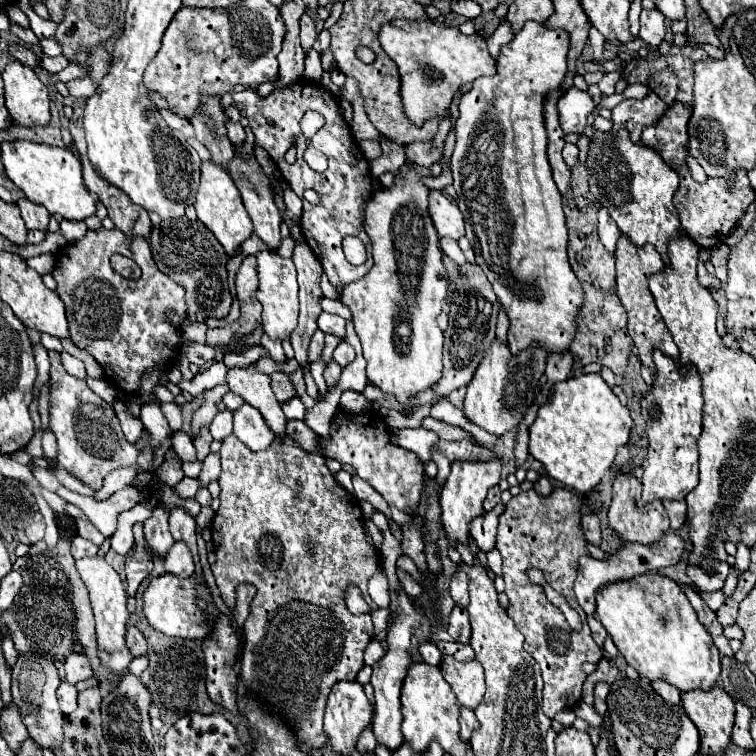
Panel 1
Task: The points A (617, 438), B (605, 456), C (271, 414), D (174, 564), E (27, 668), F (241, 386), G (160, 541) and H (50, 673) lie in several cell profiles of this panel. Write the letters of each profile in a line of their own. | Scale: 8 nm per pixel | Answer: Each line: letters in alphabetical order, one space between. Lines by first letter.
A B
C F
D
E H
G

